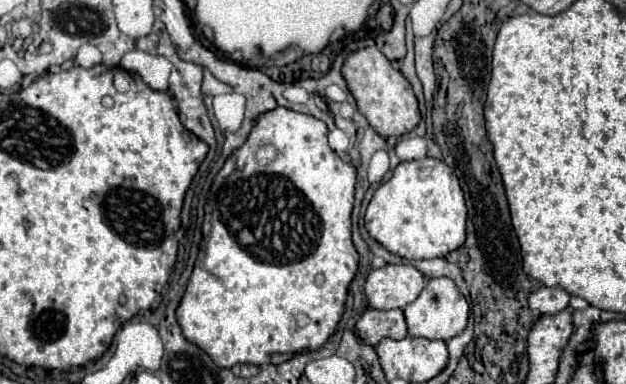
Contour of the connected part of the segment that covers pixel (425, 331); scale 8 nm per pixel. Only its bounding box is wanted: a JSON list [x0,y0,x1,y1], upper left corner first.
[403,277,469,341]

